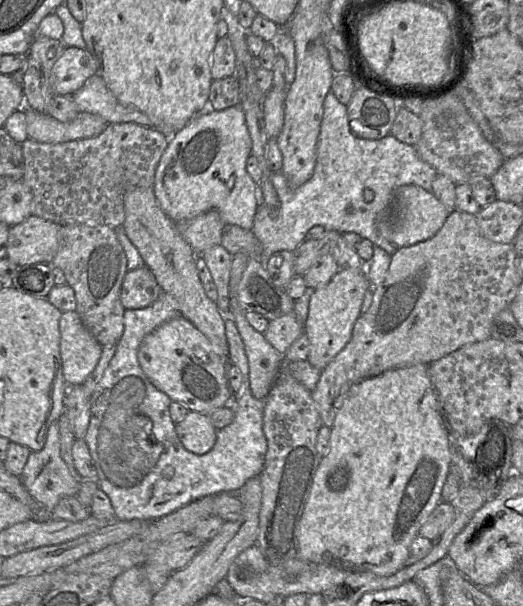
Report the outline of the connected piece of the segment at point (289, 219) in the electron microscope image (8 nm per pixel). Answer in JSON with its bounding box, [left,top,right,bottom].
[251,91,437,264]

